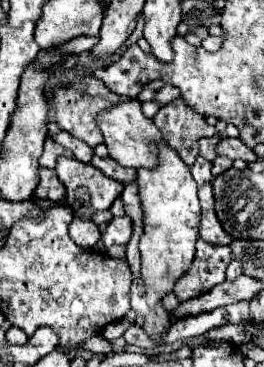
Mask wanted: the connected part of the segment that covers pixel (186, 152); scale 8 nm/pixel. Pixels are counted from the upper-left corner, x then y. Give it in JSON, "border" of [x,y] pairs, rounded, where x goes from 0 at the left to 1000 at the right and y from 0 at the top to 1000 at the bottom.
{"border":[[[689,267],[614,289],[583,316],[583,338],[606,349],[629,392],[674,409],[712,452],[742,441],[742,387],[795,371],[795,338],[773,327],[773,316],[705,289]]]}

